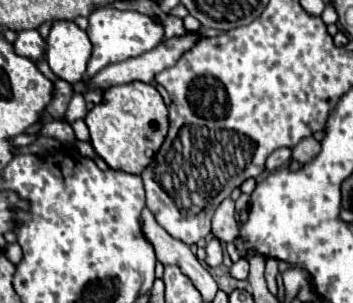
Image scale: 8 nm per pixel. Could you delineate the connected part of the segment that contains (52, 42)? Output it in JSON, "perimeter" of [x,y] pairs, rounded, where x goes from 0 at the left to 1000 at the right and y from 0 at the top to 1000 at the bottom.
{"perimeter":[[[156,69],[133,122],[133,208],[144,234],[190,267],[218,274],[241,254],[258,188],[258,135],[207,69]]]}

